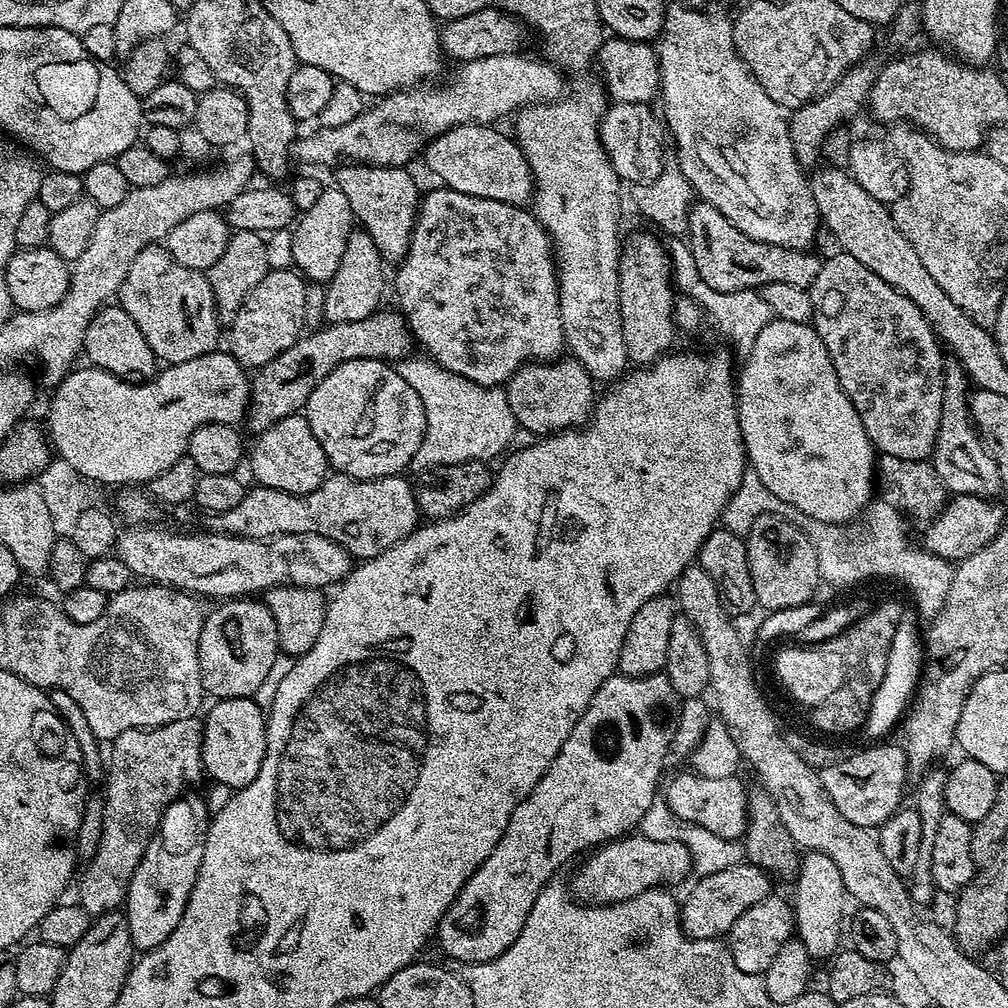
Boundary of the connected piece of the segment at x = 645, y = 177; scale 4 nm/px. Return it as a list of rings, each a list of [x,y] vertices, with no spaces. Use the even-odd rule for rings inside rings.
[[[612,102],[600,123],[600,141],[614,166],[614,170],[619,174],[621,181],[629,185],[648,184],[658,178],[664,171],[666,156],[664,156],[664,136],[666,140],[666,128],[662,123],[661,117],[652,113],[653,109],[647,104],[638,102],[622,102],[621,104]]]

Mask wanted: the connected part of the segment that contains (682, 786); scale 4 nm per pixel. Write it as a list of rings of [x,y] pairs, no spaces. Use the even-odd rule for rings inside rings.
[[[687,770],[674,777],[668,789],[666,784],[662,798],[679,820],[702,826],[702,830],[710,830],[710,834],[718,834],[718,838],[740,840],[748,826],[748,792],[740,779],[739,775],[723,779],[706,778]]]

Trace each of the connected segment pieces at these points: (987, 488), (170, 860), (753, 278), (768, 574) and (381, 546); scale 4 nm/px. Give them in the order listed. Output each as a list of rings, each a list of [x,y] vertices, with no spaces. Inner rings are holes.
[[[948,362],[944,366],[942,418],[938,422],[938,438],[934,442],[930,462],[949,493],[996,498],[1002,491],[998,466],[972,422],[968,372],[958,362]]]
[[[191,794],[176,800],[164,811],[156,835],[148,841],[128,887],[126,915],[133,949],[146,953],[151,948],[162,946],[166,938],[174,934],[178,922],[182,922],[182,914],[202,866],[204,836],[208,833],[209,823],[207,803]]]
[[[703,202],[693,203],[689,210],[686,241],[692,248],[702,281],[716,291],[759,290],[770,282],[790,282],[790,286],[808,289],[814,278],[818,278],[822,263],[815,251],[774,246],[742,234],[715,206]]]
[[[762,514],[754,518],[754,526],[750,526],[744,545],[750,562],[750,582],[754,582],[756,603],[761,609],[764,607],[771,613],[813,603],[812,595],[822,588],[822,577],[818,570],[818,554],[800,524],[791,524],[786,522],[786,518],[778,518],[774,514]]]
[[[329,474],[322,486],[318,486],[318,490],[301,496],[273,488],[252,486],[245,491],[242,502],[238,502],[234,510],[209,515],[207,527],[214,532],[227,532],[230,536],[245,536],[255,540],[269,540],[275,536],[290,534],[318,534],[322,538],[338,542],[353,558],[363,562],[402,542],[402,538],[409,536],[421,523],[415,487],[411,483],[408,485],[404,478],[403,475],[397,474],[373,480],[356,480],[352,476]]]

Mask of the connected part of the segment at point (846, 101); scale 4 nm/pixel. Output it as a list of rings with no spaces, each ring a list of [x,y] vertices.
[[[861,62],[850,69],[824,96],[819,96],[813,104],[795,109],[788,120],[788,133],[794,146],[794,154],[801,166],[815,165],[821,159],[820,148],[835,128],[847,125],[851,116],[856,116],[867,105],[868,95],[876,81],[877,69],[868,62]]]

